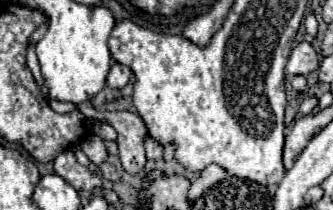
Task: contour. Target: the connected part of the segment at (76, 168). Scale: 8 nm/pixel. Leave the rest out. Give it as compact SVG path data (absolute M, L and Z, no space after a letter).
M64 151L54 159L54 173L70 183L76 191L92 191L102 185L102 179L98 175L92 175L88 167L82 167L74 159L72 151Z

